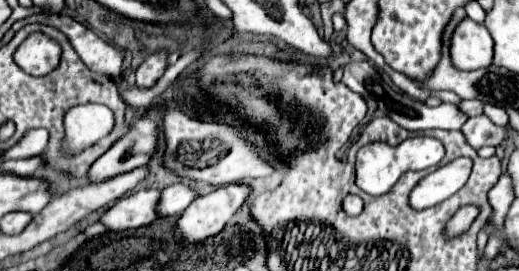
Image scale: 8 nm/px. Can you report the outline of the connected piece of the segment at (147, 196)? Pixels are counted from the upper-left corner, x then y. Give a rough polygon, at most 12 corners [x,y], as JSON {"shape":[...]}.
{"shape":[[162,190],[124,196],[100,222],[114,232],[148,226],[158,218]]}

